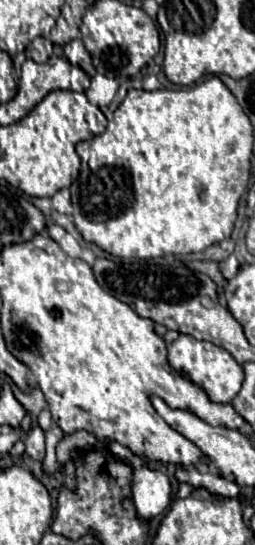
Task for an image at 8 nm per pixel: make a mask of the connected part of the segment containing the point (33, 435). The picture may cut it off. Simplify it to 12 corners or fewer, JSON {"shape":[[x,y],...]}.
{"shape":[[32,429],[26,439],[26,453],[44,459],[44,433]]}

